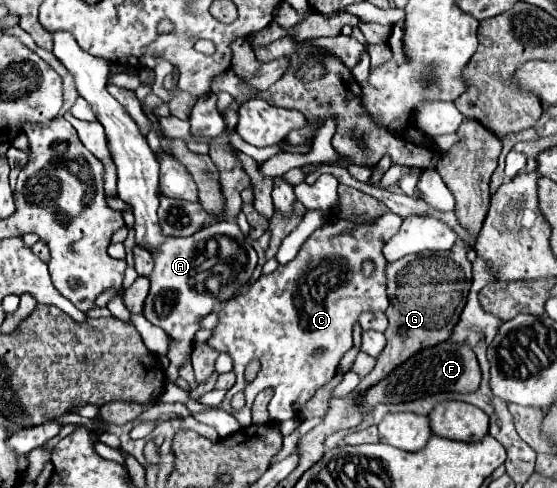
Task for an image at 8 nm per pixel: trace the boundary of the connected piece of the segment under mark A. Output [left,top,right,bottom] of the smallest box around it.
[53,32,257,383]

